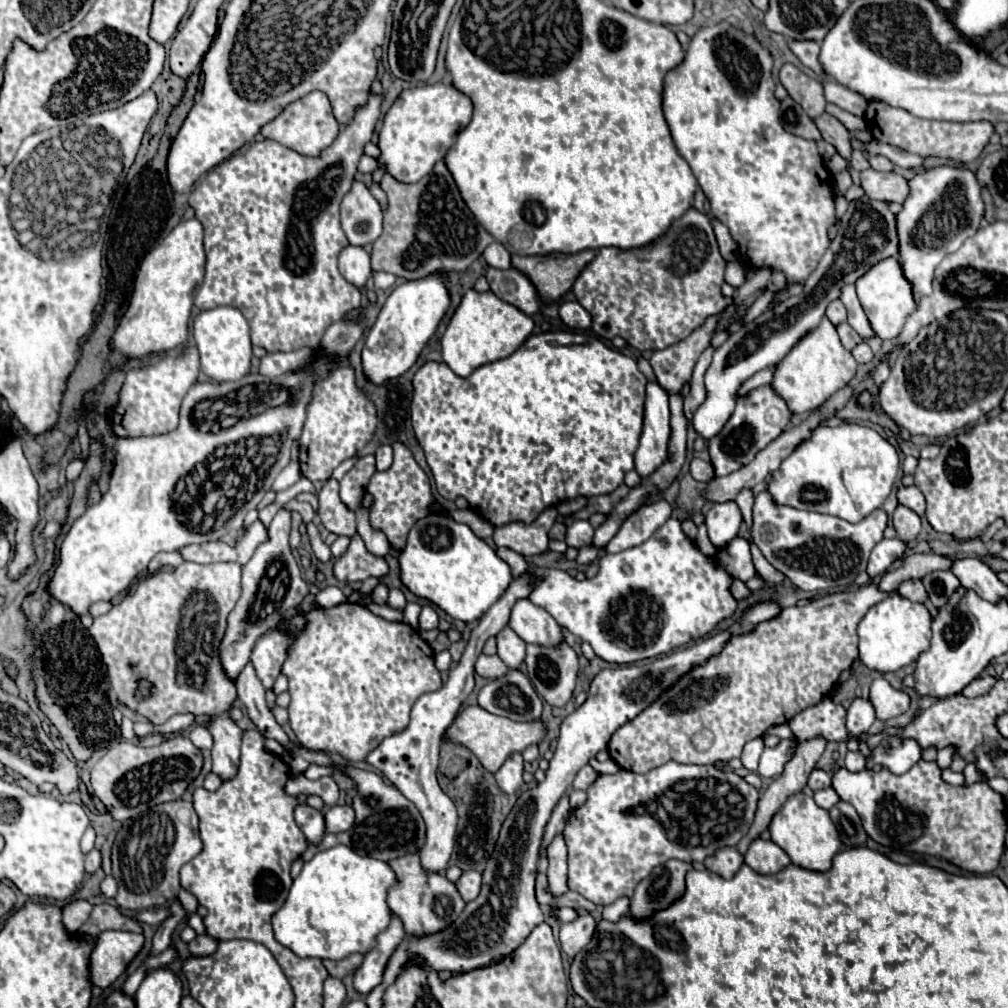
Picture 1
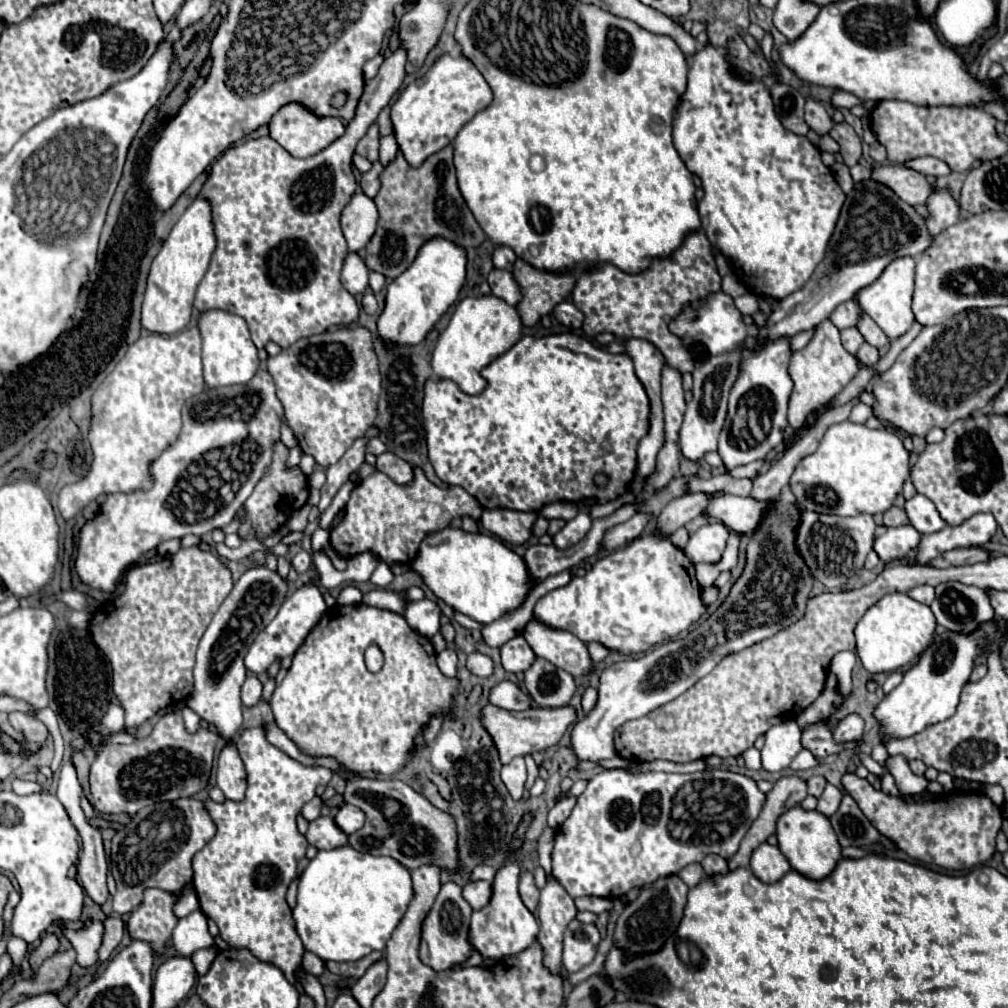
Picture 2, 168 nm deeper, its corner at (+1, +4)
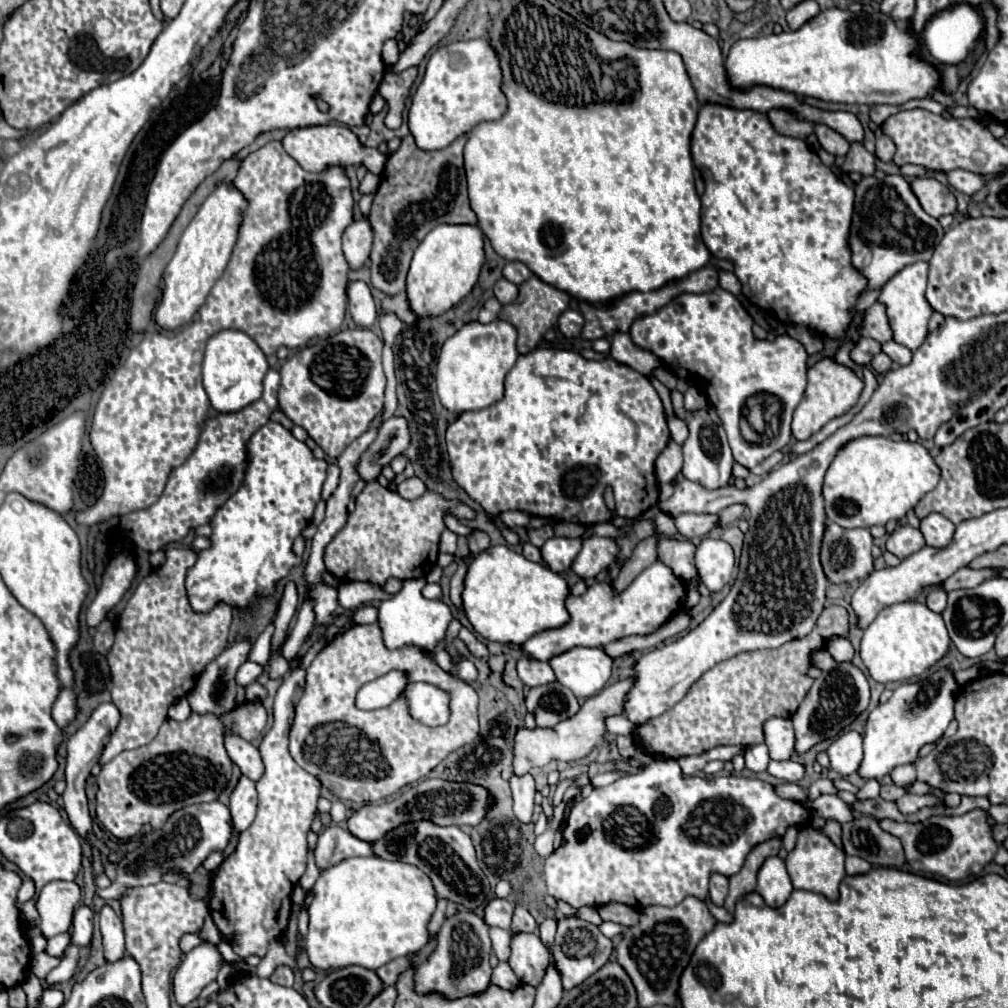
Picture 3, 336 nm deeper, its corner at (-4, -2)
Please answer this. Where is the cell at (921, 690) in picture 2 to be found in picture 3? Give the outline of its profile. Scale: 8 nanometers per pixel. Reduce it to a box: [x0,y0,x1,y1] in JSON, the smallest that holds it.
[858,666,958,780]

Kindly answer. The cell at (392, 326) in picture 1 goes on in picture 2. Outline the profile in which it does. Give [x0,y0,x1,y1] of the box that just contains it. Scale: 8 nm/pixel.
[379,238,467,344]

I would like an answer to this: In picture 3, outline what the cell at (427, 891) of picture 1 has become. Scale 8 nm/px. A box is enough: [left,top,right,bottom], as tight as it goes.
[414,910,492,998]

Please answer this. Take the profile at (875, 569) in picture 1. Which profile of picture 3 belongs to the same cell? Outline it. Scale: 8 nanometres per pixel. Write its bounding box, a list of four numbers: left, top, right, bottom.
[886,524,926,560]

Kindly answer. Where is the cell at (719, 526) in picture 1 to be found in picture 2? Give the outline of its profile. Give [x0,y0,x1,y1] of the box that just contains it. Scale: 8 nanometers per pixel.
[683,524,729,564]

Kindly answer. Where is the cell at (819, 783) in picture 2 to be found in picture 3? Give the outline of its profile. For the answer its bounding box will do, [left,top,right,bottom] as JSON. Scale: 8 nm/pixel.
[812,794,852,822]

